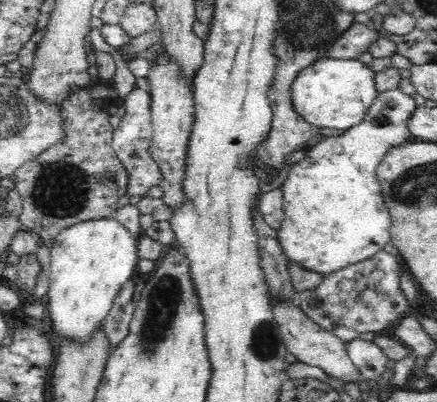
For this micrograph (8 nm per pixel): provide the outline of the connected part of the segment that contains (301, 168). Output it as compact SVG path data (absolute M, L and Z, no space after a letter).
M400 89L379 92L360 125L346 129L342 135L332 135L312 145L306 157L297 162L280 186L285 217L278 229L278 240L288 260L323 276L347 265L364 261L391 243L390 213L382 201L381 185L376 171L386 151L402 148L416 140L409 131L409 119L417 109L410 95Z

